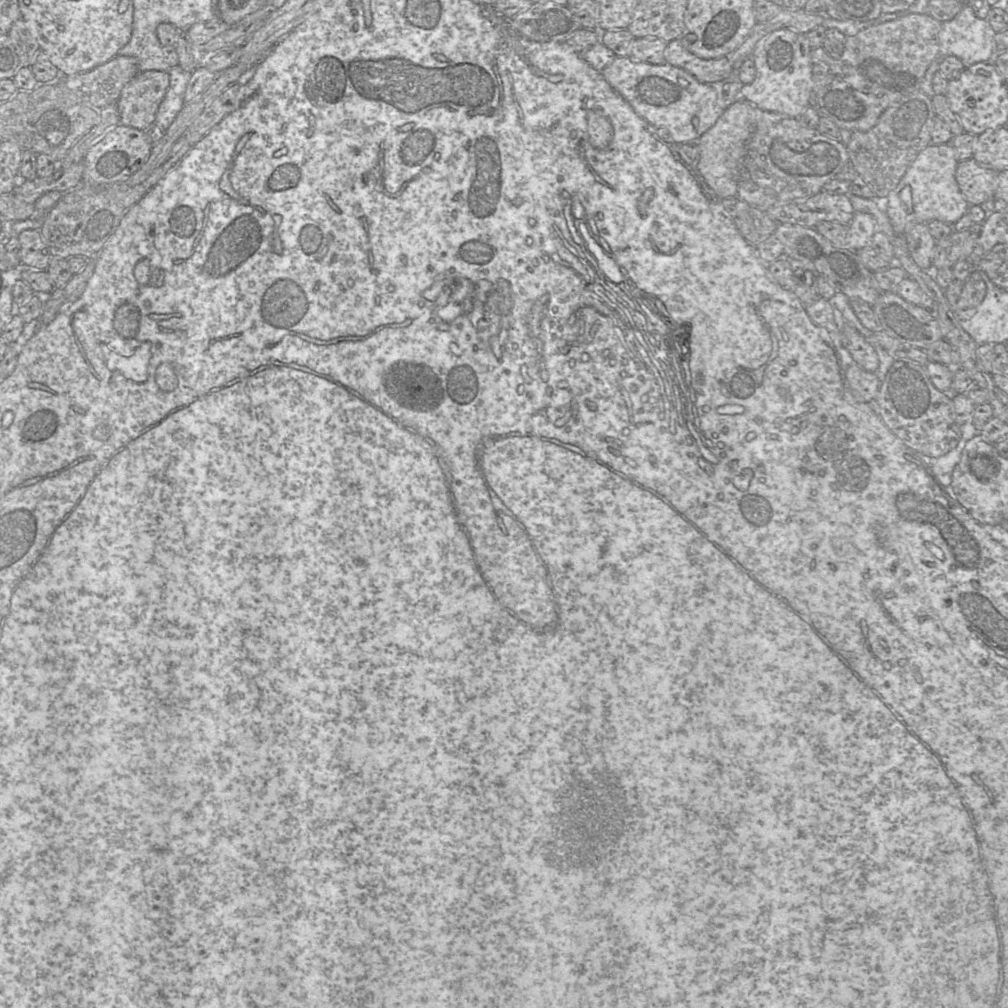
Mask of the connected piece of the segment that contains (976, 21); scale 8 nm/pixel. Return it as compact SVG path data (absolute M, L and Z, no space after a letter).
M965 5L950 21L942 22L939 32L941 60L947 56L959 58L965 67L979 62L991 62L997 53L996 32L986 19L978 18Z

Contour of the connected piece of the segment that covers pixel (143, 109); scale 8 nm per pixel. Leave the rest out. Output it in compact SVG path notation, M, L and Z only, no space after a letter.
M139 72L122 89L116 101L120 115L119 125L148 132L154 124L169 84L167 72Z

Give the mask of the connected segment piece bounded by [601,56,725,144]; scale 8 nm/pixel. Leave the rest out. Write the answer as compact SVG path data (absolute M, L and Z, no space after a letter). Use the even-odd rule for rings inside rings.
M616 56L601 74L639 118L664 131L675 144L699 139L725 110L718 104L711 84L701 83L682 68L666 62L654 65Z

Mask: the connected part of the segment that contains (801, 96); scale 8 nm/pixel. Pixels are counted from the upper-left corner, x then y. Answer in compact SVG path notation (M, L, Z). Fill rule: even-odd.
M778 29L761 38L751 54L756 69L755 79L752 83L741 87L740 99L750 102L759 109L783 113L798 119L810 106L813 90L811 50L805 34L790 29Z

